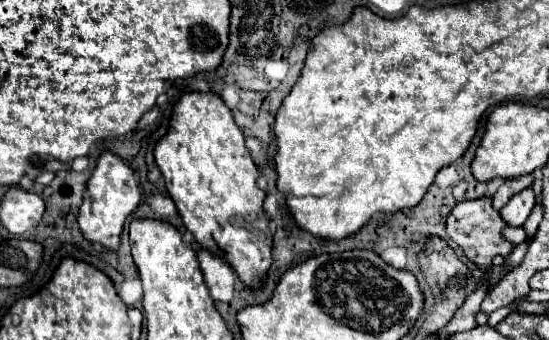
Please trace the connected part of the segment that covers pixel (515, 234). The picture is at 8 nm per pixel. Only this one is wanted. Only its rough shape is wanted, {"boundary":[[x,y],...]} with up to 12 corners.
{"boundary":[[506,227],[502,231],[514,245],[526,241],[524,227]]}

